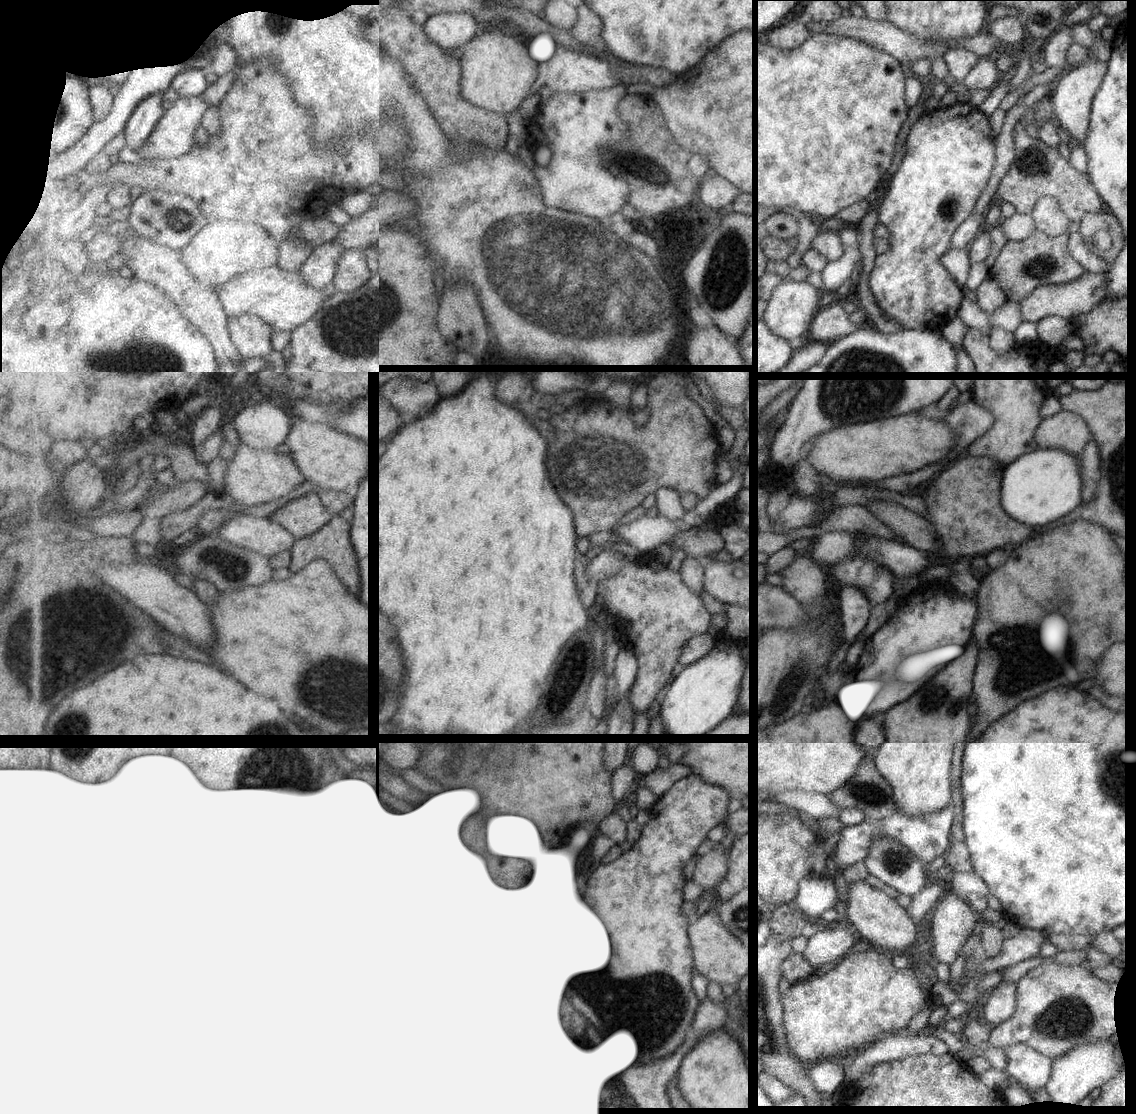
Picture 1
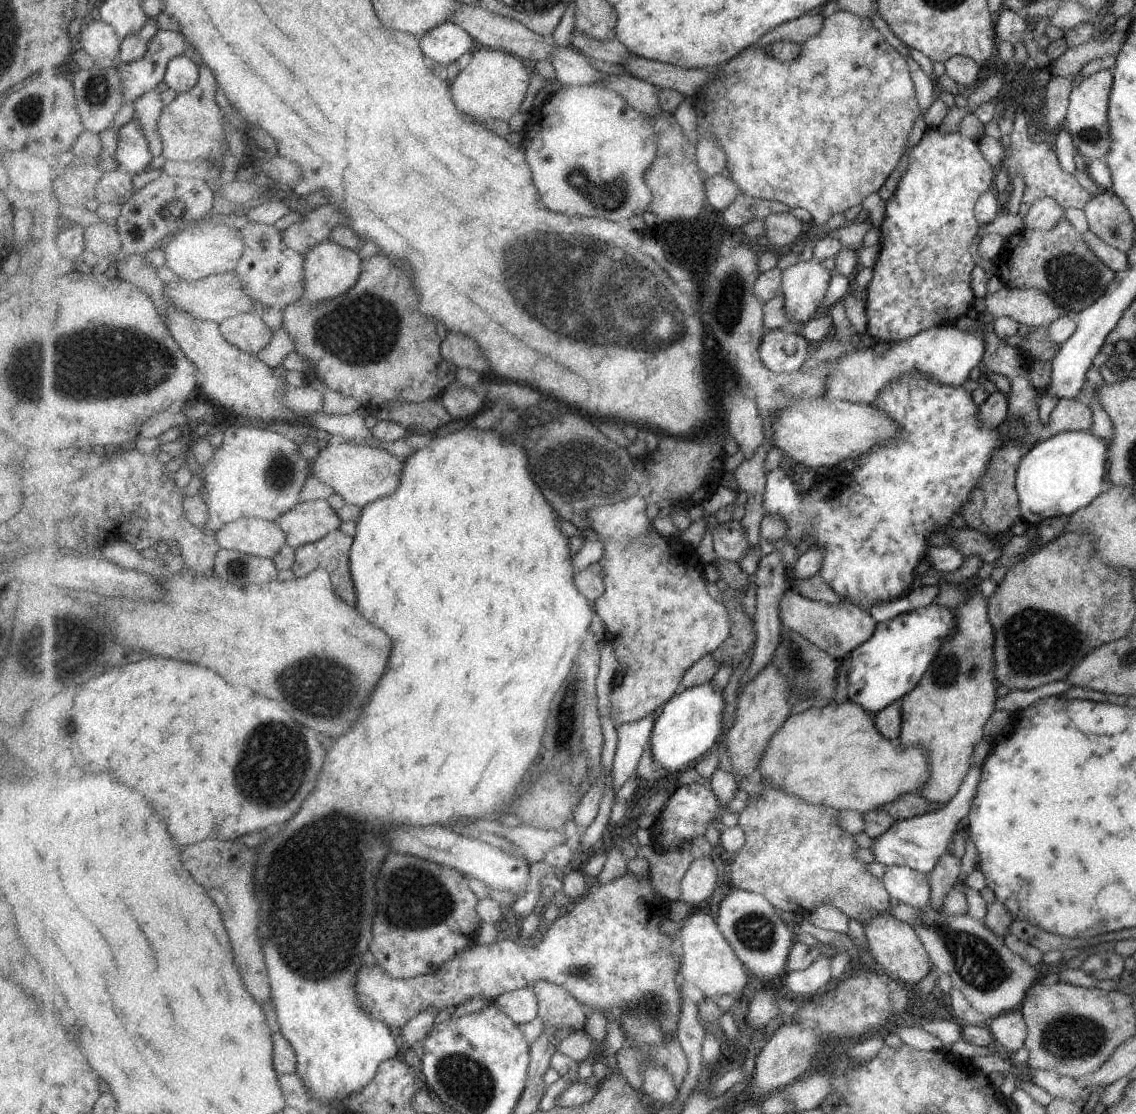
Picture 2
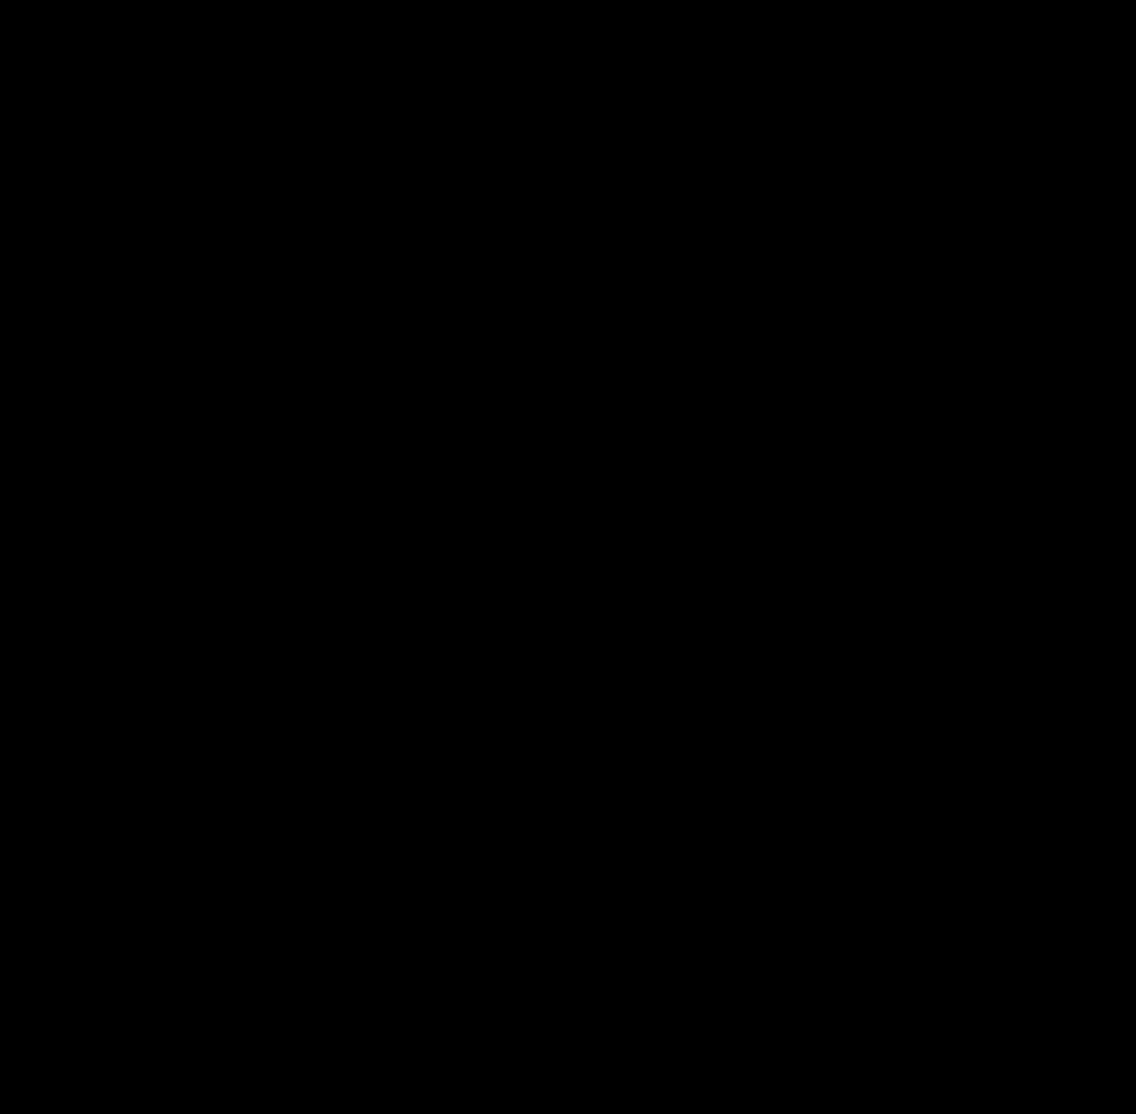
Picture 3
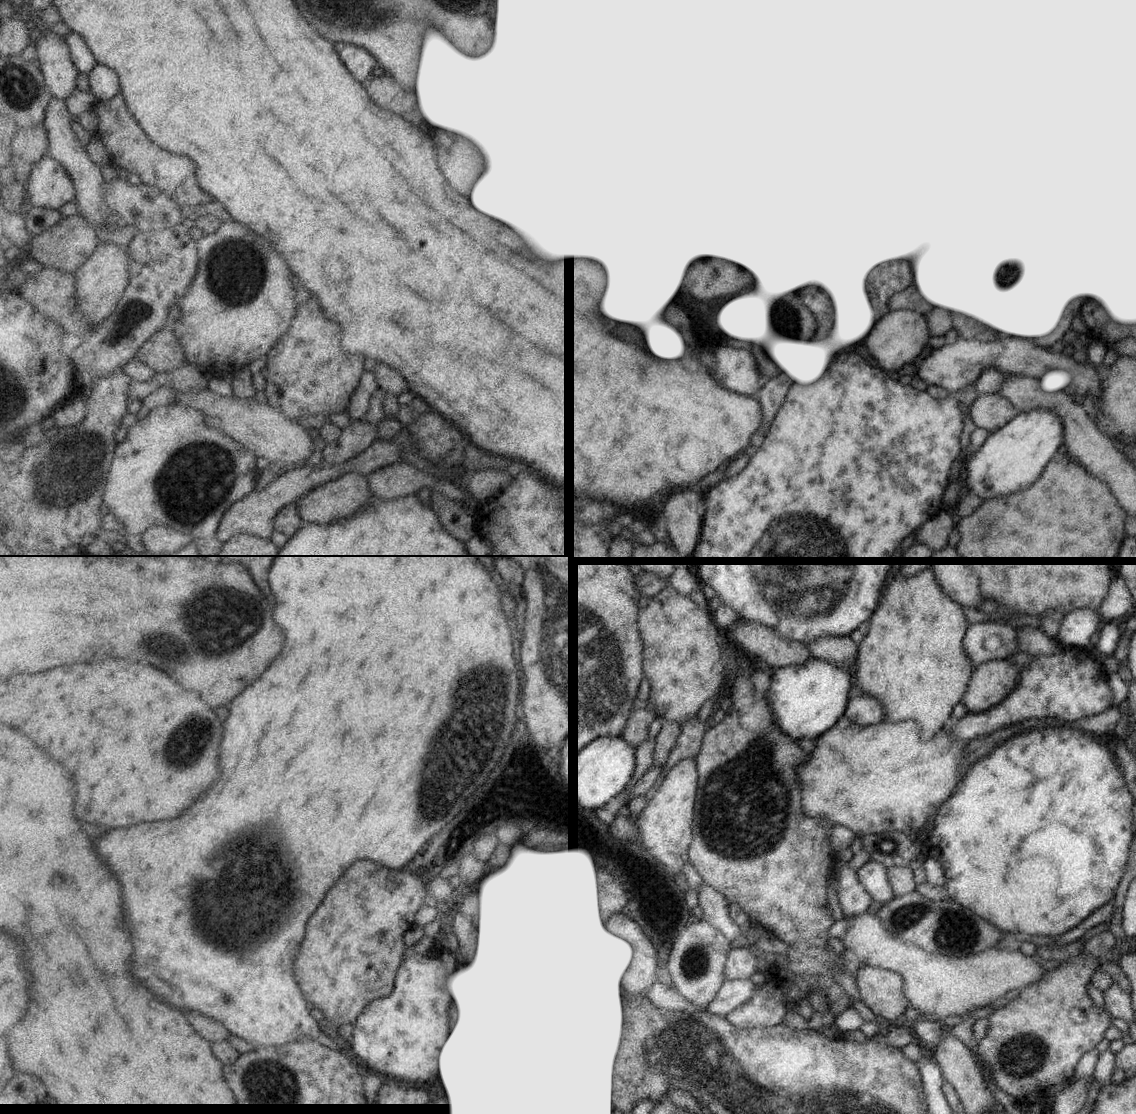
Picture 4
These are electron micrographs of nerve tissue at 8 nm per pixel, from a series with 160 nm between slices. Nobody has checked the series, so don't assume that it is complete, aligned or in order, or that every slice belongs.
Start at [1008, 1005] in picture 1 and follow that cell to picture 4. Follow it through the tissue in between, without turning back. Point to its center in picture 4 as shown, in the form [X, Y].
[957, 1066]

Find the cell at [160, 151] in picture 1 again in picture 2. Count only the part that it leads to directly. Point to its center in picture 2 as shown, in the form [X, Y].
[192, 127]

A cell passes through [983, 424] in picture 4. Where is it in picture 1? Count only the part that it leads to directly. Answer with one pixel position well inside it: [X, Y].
[1066, 431]

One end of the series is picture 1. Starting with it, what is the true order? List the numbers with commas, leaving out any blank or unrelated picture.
1, 2, 4

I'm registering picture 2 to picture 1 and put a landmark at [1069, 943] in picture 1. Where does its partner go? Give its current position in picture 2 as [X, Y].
[1081, 951]

